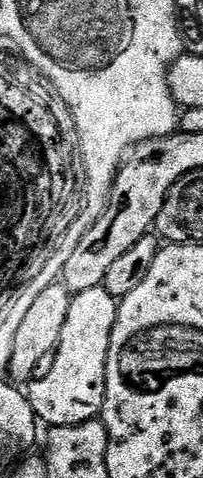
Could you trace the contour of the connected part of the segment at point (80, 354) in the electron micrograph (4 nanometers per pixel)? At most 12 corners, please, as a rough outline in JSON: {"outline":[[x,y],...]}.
{"outline":[[71,298],[47,375],[28,387],[50,427],[101,416],[119,300]]}

